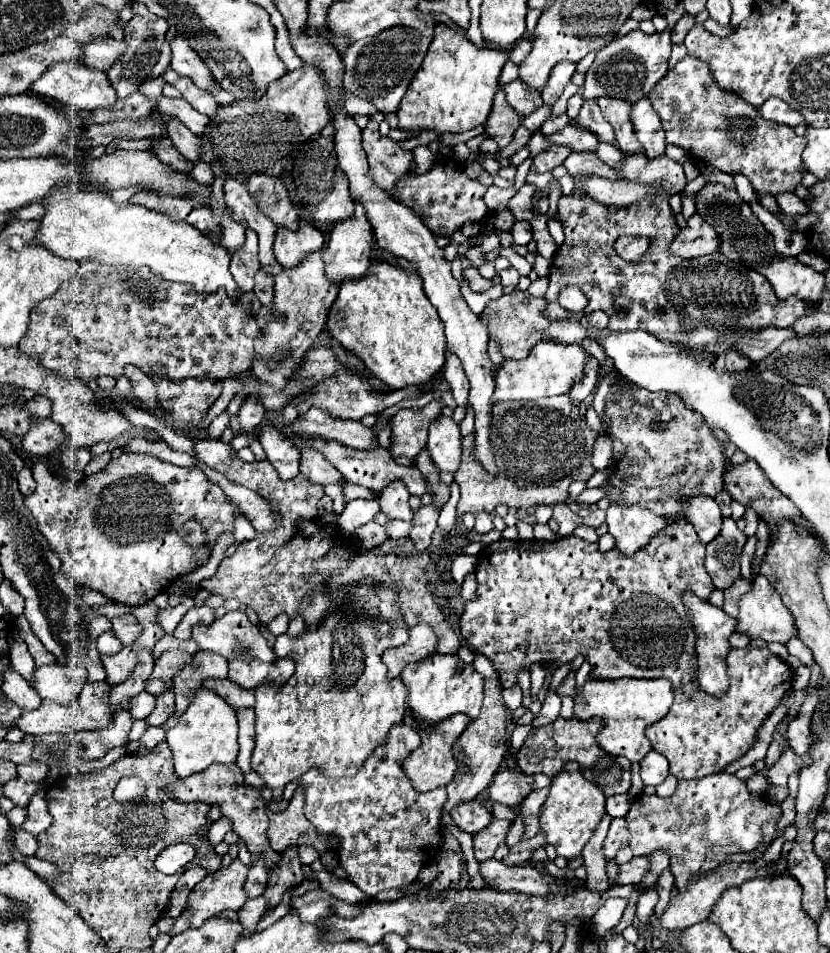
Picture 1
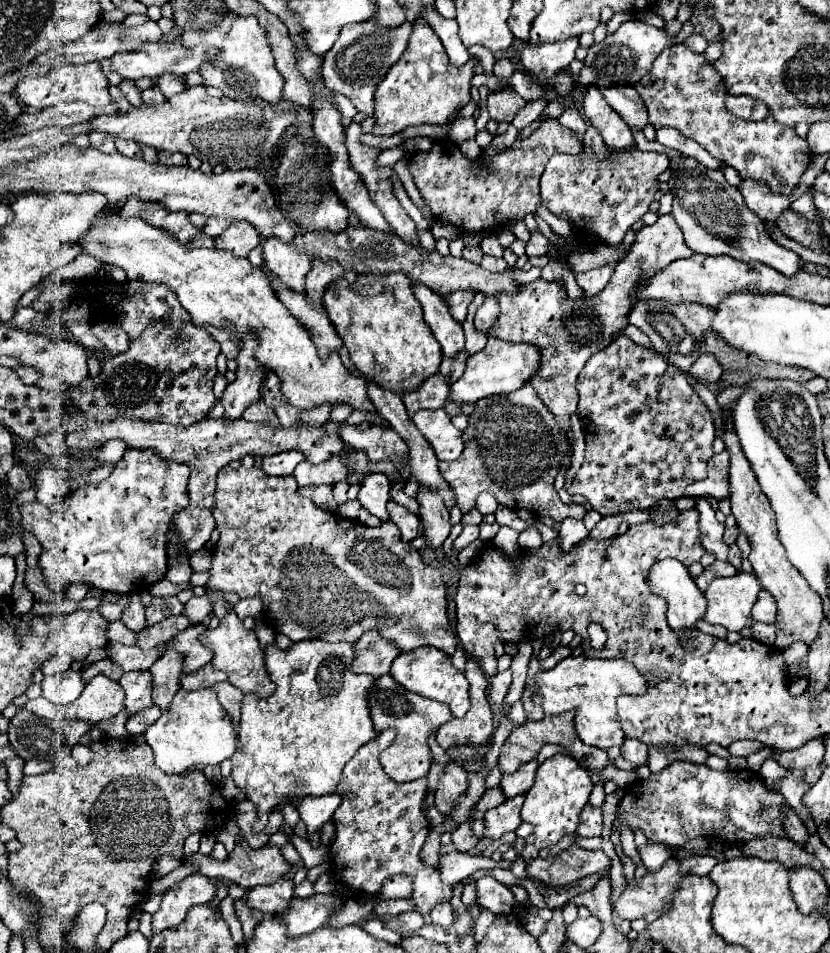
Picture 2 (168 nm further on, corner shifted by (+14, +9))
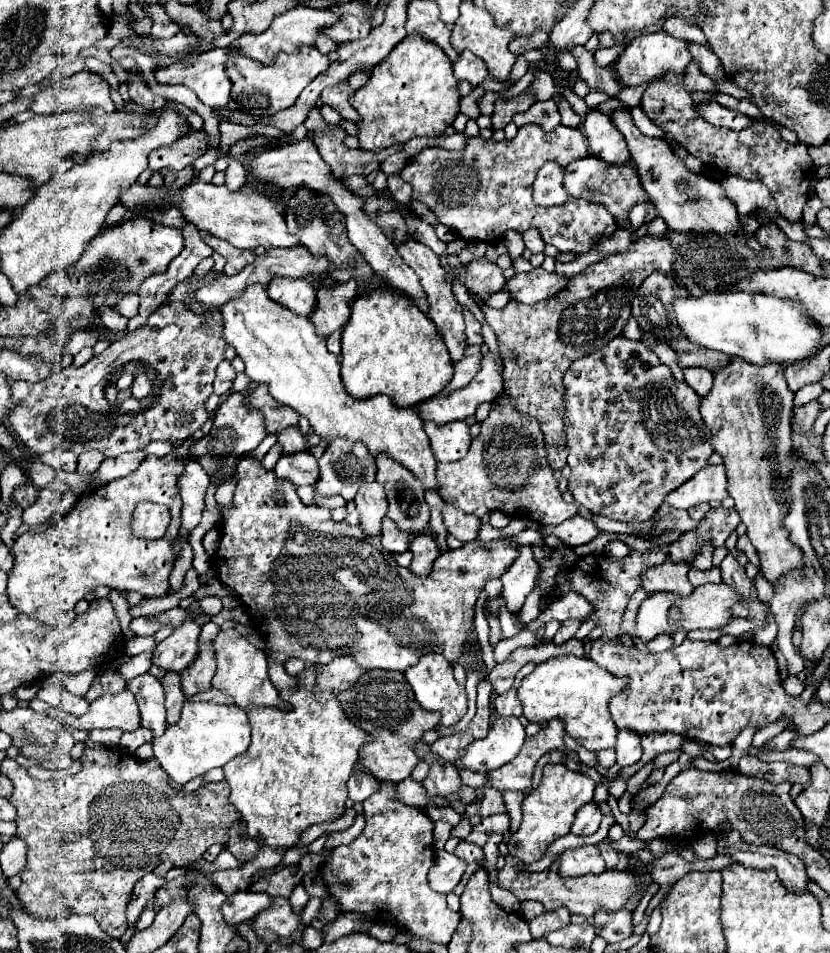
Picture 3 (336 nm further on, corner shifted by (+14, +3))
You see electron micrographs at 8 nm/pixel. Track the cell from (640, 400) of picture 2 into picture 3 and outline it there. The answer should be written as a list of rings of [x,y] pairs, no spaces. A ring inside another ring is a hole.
[[[616,336],[614,340],[608,342],[608,346],[602,346],[598,350],[594,350],[592,354],[586,354],[586,356],[574,360],[562,378],[562,386],[564,386],[564,406],[566,406],[564,432],[566,432],[566,446],[568,446],[568,466],[572,468],[572,474],[568,478],[570,480],[568,490],[572,492],[574,500],[580,506],[592,510],[594,514],[600,514],[600,516],[606,516],[606,518],[618,520],[618,522],[648,520],[660,508],[664,494],[670,494],[672,490],[676,490],[676,486],[682,486],[698,470],[708,466],[708,458],[714,450],[712,450],[712,442],[710,442],[712,432],[708,430],[708,426],[704,426],[704,422],[700,418],[700,410],[698,410],[702,398],[686,382],[676,380],[674,374],[670,372],[670,368],[666,364],[662,364],[660,358],[650,348],[646,348],[642,342],[628,340],[626,336]]]

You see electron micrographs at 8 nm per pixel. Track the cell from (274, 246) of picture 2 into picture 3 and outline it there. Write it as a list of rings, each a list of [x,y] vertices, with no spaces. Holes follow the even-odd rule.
[[[274,278],[266,292],[274,302],[300,316],[310,316],[316,308],[316,290],[306,280]]]

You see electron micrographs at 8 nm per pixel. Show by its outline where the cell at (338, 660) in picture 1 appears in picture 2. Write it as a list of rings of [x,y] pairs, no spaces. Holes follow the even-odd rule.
[[[318,638],[292,642],[286,650],[278,648],[276,644],[266,646],[266,668],[272,682],[276,684],[276,690],[268,698],[258,698],[256,694],[244,696],[238,732],[240,748],[232,756],[234,782],[246,792],[248,800],[256,804],[256,830],[266,824],[272,808],[288,802],[286,798],[332,794],[336,790],[344,764],[354,756],[360,746],[378,736],[368,706],[368,692],[374,688],[376,678],[368,674],[354,674],[354,656],[356,648],[352,642],[324,642]]]

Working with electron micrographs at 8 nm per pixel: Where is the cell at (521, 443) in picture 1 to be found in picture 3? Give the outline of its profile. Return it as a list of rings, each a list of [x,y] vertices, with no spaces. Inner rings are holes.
[[[500,396],[494,402],[490,416],[480,424],[480,436],[472,440],[470,452],[462,460],[438,466],[438,492],[444,502],[454,504],[456,508],[468,514],[472,514],[478,506],[486,506],[490,512],[500,510],[514,518],[524,518],[524,520],[530,518],[544,526],[548,524],[558,526],[564,520],[572,518],[578,512],[578,506],[570,506],[568,502],[564,502],[562,492],[558,490],[558,480],[552,474],[554,472],[546,462],[544,434],[538,422],[532,422],[532,418],[524,418],[522,414],[516,414],[516,408],[510,404],[510,398]]]

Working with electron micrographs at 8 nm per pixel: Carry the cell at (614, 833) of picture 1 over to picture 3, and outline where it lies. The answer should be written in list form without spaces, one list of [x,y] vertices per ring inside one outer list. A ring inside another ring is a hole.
[[[592,804],[582,806],[576,812],[576,820],[574,820],[570,832],[576,836],[590,836],[598,830],[600,820],[602,820],[602,812],[598,810],[598,806],[592,806]]]

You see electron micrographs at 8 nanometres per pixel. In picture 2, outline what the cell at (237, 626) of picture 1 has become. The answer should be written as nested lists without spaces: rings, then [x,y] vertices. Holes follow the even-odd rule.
[[[228,608],[226,616],[220,620],[218,628],[214,630],[206,630],[202,634],[204,644],[208,644],[208,648],[214,652],[212,664],[216,670],[222,670],[228,674],[228,682],[234,684],[236,688],[240,688],[244,694],[254,692],[258,696],[270,696],[274,692],[274,684],[270,680],[270,674],[266,670],[264,664],[264,652],[258,644],[258,638],[254,634],[254,630],[246,630],[242,620],[236,616],[236,612],[232,608]]]

